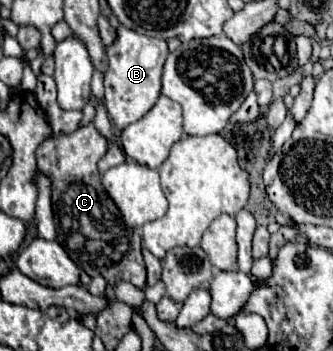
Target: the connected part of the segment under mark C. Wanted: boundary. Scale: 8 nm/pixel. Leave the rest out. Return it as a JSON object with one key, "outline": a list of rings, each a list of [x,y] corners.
{"outline":[[[94,122],[78,128],[72,134],[50,134],[36,152],[38,158],[38,168],[52,176],[52,210],[56,218],[56,228],[58,228],[58,238],[56,242],[62,244],[62,248],[68,252],[68,256],[90,276],[104,276],[108,284],[116,286],[118,282],[130,282],[136,288],[144,290],[146,288],[146,266],[140,254],[140,244],[132,244],[132,230],[124,224],[120,210],[112,202],[112,198],[106,194],[100,174],[98,174],[98,160],[106,154],[110,140],[104,138]]]}

